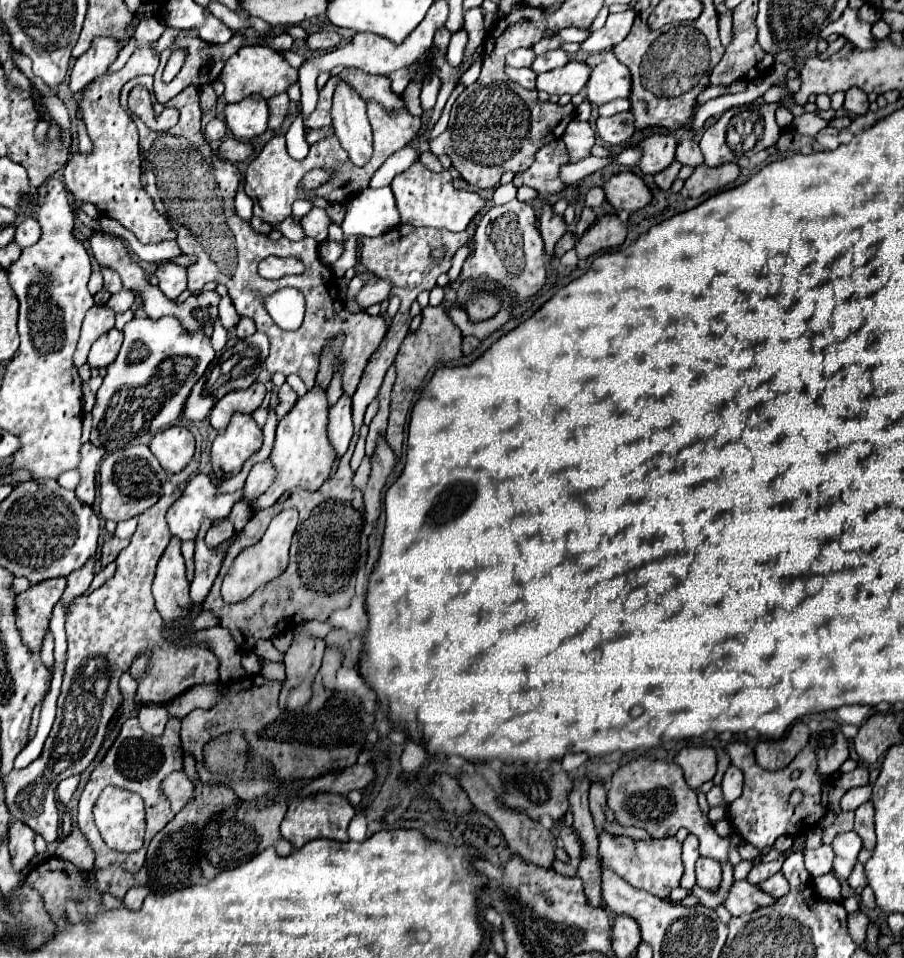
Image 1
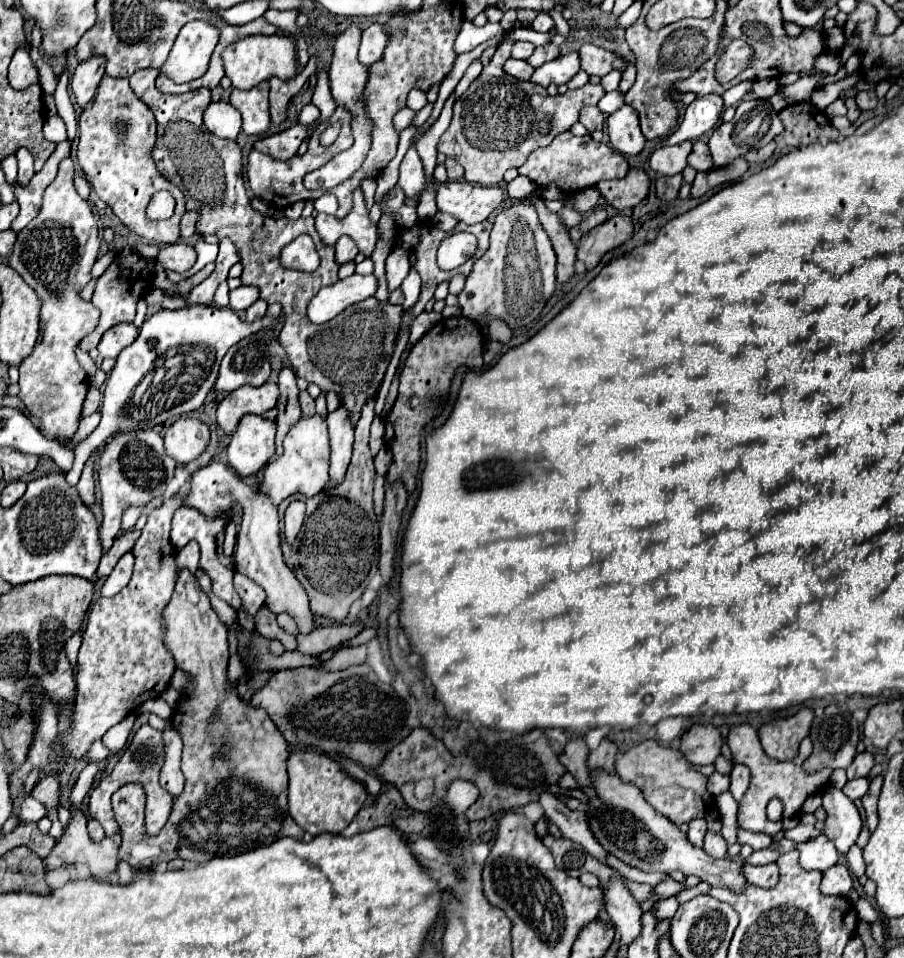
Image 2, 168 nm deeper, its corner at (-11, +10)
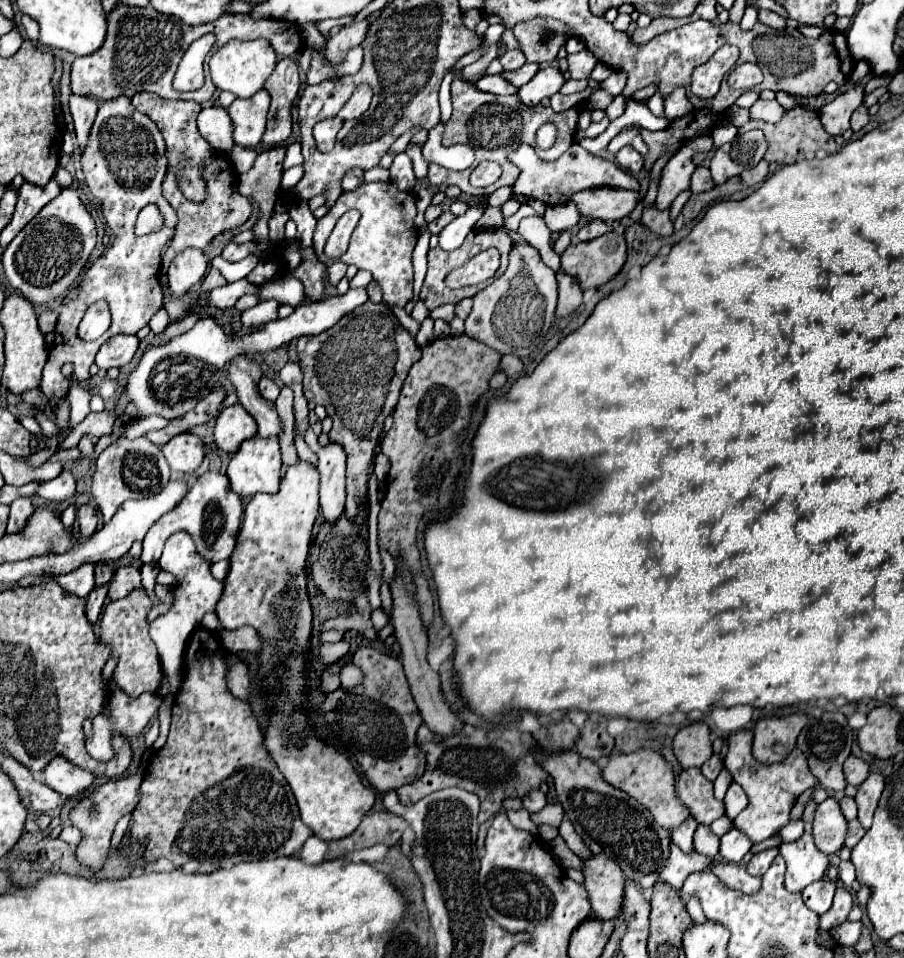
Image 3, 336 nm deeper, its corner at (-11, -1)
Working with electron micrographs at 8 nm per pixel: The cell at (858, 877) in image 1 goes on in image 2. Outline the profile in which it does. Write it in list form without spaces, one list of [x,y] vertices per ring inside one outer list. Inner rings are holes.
[[[852,846],[848,852],[846,852],[846,862],[848,862],[848,868],[850,872],[860,878],[864,874],[864,860],[862,860],[862,850],[858,846]]]

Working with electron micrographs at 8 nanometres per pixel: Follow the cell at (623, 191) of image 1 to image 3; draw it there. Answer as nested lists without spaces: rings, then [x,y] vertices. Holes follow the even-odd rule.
[[[598,187],[598,189],[588,189],[572,195],[572,201],[578,205],[580,213],[588,219],[622,221],[638,205],[640,193],[612,189],[612,187]]]

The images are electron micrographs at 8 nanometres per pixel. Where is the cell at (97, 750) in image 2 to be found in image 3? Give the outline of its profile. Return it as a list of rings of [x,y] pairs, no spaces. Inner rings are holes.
[[[114,691],[114,693],[110,695],[108,705],[104,707],[102,715],[100,715],[100,717],[98,717],[98,715],[94,717],[92,737],[86,739],[86,749],[90,751],[90,755],[92,755],[96,761],[108,761],[108,759],[112,759],[112,755],[114,755],[114,747],[112,747],[114,735],[120,735],[120,737],[124,737],[124,739],[128,739],[128,741],[136,739],[136,737],[144,731],[144,727],[148,725],[150,717],[158,711],[160,703],[162,703],[162,697],[152,695],[152,693],[144,693],[144,695],[140,695],[138,699],[130,699],[130,697],[128,697],[126,693],[122,693],[122,691]]]

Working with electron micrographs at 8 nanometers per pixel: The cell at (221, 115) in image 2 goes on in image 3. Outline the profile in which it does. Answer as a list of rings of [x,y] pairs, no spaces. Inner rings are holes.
[[[212,105],[202,109],[198,115],[198,131],[218,155],[226,155],[226,159],[230,159],[236,143],[232,139],[232,119],[224,107]]]

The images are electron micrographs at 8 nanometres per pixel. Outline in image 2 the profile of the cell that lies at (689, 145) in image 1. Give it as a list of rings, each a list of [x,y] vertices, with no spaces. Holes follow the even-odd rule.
[[[694,142],[694,150],[688,156],[688,166],[692,166],[696,172],[708,172],[714,168],[706,142]]]

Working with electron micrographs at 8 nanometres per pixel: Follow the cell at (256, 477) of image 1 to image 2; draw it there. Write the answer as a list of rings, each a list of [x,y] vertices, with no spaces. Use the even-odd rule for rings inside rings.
[[[248,488],[248,496],[244,498],[244,502],[240,502],[240,505],[243,516],[237,537],[238,545],[234,564],[236,571],[248,576],[250,580],[254,580],[256,584],[260,584],[266,590],[266,596],[268,596],[266,608],[270,612],[290,614],[296,620],[300,632],[310,634],[316,628],[314,614],[308,606],[308,596],[306,596],[304,588],[300,586],[294,572],[286,566],[286,562],[282,558],[280,536],[278,536],[278,514],[276,514],[274,504],[258,490],[254,492]]]

